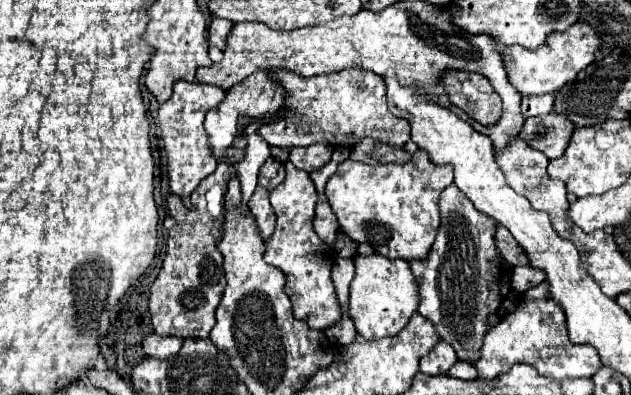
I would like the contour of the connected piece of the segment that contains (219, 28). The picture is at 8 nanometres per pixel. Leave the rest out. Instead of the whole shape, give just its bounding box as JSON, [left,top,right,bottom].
[208,17,234,49]

